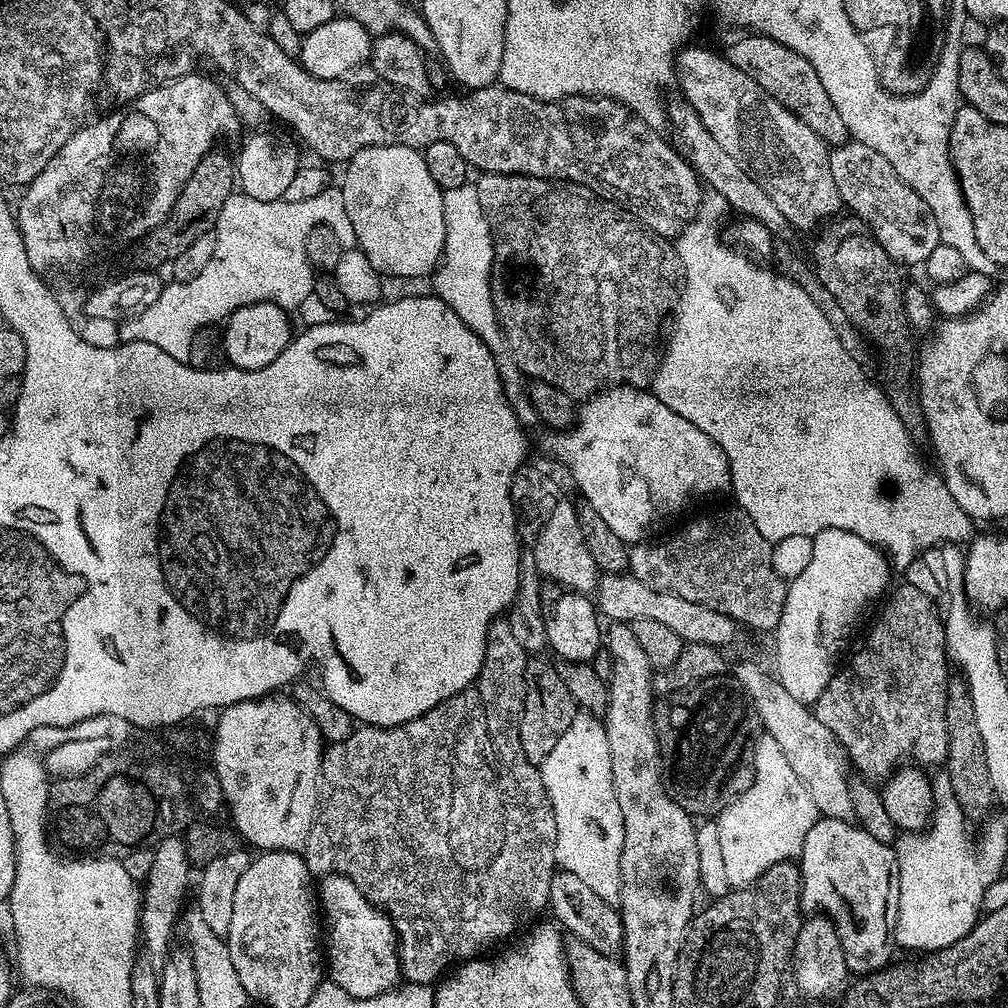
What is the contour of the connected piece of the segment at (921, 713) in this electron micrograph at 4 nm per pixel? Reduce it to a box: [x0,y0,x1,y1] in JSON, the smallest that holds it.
[814,582,950,782]

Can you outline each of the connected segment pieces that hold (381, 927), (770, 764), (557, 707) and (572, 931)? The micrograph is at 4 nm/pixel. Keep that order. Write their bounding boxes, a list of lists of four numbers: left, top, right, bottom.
[[318,874,401,998],[716,734,818,889],[520,658,578,766],[548,870,624,957]]

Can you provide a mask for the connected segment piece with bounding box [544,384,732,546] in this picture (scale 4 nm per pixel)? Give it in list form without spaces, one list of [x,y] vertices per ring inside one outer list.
[[[614,384],[601,388],[595,396],[587,397],[579,405],[576,423],[571,428],[552,430],[547,435],[549,436],[545,438],[544,444],[552,451],[548,452],[570,468],[570,474],[573,475],[579,495],[584,495],[583,499],[590,506],[594,506],[594,510],[598,510],[598,514],[605,520],[606,526],[610,526],[610,530],[614,530],[614,534],[618,534],[618,538],[622,538],[624,543],[629,546],[641,543],[647,537],[644,535],[651,530],[652,524],[666,519],[667,516],[676,516],[679,512],[686,511],[691,504],[696,504],[699,500],[704,500],[707,496],[722,491],[723,488],[725,491],[732,487],[732,475],[730,474],[728,459],[726,454],[722,454],[722,450],[714,442],[714,438],[710,438],[710,434],[702,434],[702,430],[698,430],[698,426],[686,422],[686,418],[682,418],[679,414],[674,414],[674,410],[670,410],[670,406],[663,404],[651,391],[633,388],[631,384]]]

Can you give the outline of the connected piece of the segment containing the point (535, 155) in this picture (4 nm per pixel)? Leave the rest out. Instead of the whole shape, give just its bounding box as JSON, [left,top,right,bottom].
[399,82,701,238]

